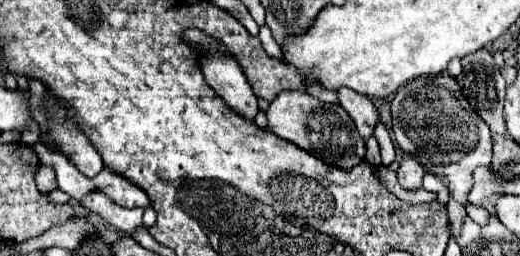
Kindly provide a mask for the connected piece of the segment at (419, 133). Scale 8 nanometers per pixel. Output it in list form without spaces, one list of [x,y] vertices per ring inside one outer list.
[[[447,73],[417,77],[399,87],[391,101],[391,113],[397,147],[405,155],[415,155],[415,159],[431,175],[443,177],[449,193],[453,193],[449,199],[449,231],[453,237],[459,237],[467,193],[473,185],[473,169],[489,165],[493,157],[489,127],[477,115],[477,111],[473,111],[455,77]]]

